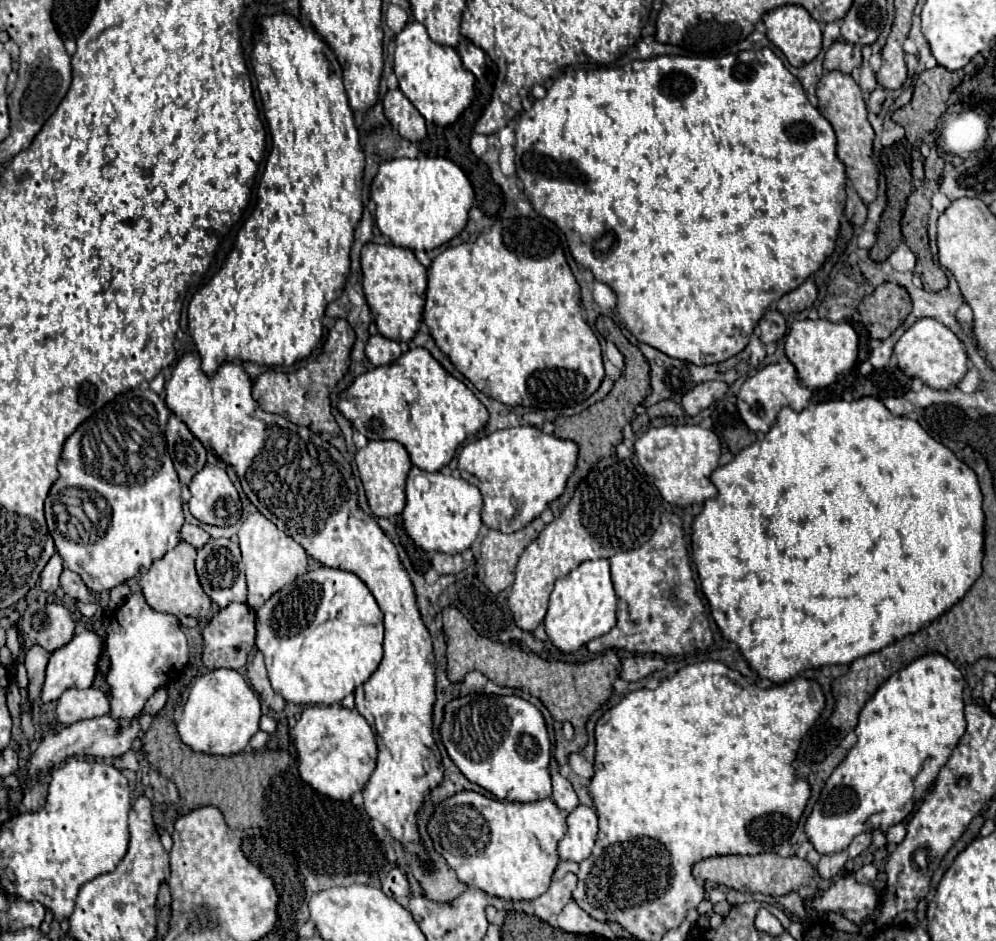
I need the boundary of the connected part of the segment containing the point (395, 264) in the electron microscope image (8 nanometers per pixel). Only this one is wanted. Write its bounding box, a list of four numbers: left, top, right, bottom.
[361,242,427,342]

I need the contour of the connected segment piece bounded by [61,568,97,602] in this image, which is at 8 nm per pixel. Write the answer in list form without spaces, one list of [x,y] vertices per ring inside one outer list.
[[[63,570],[63,574],[61,574],[61,588],[71,596],[71,598],[75,598],[75,600],[79,600],[79,602],[97,602],[97,598],[93,596],[93,592],[83,584],[83,580],[81,580],[81,576],[77,576],[75,572],[71,572],[71,570]]]

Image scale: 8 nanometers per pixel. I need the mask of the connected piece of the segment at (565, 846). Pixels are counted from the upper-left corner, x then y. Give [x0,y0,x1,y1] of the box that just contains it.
[559,804,597,862]

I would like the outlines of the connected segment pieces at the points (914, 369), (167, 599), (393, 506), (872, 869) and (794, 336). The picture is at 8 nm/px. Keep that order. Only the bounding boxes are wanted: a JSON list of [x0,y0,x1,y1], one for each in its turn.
[[893,318,967,390],[139,540,211,618],[355,440,411,518],[855,864,877,882],[785,318,857,390]]

